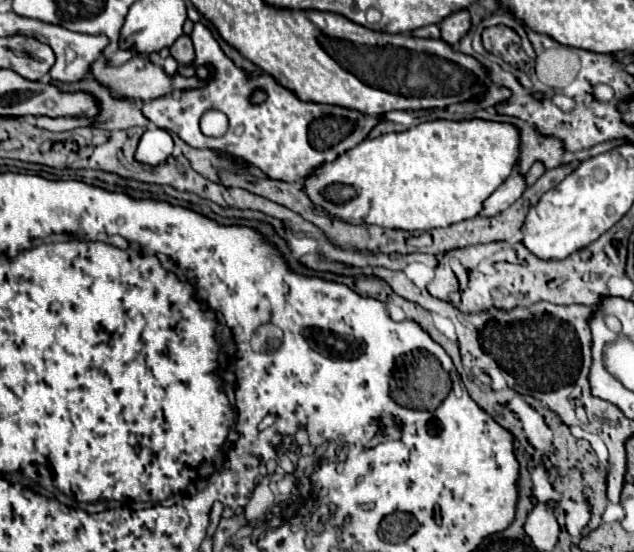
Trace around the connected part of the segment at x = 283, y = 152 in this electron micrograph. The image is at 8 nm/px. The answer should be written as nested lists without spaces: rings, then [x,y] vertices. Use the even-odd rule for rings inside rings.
[[[194,24],[190,38],[194,42],[196,62],[210,62],[216,68],[216,78],[212,80],[212,84],[182,92],[180,96],[162,96],[144,102],[142,112],[156,126],[176,132],[186,144],[194,148],[214,148],[226,156],[236,156],[260,168],[270,178],[302,184],[306,176],[314,174],[320,166],[334,162],[338,156],[360,144],[378,122],[378,118],[364,116],[358,110],[304,102],[268,74],[260,78],[248,78],[244,70],[236,68],[234,62],[224,56],[212,32],[202,24]],[[256,90],[266,92],[266,100],[262,104],[250,102]],[[208,108],[222,110],[230,120],[230,128],[222,138],[208,138],[198,128],[198,120]]]

